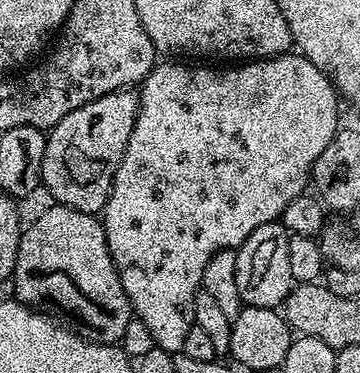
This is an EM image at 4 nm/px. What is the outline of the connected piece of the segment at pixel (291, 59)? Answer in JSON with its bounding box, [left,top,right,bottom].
[103,54,339,354]

